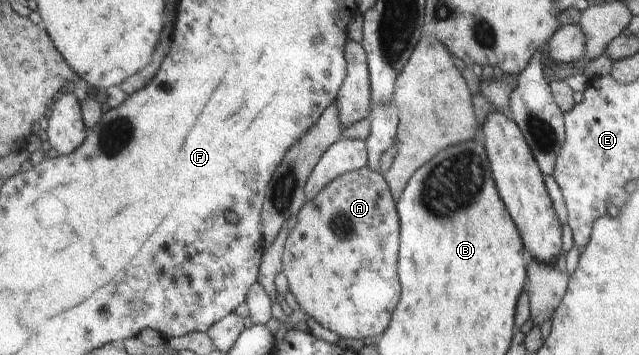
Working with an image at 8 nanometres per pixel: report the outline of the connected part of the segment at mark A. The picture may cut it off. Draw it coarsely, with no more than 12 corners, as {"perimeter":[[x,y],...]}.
{"perimeter":[[385,176],[333,180],[297,214],[282,271],[302,311],[377,339],[400,304]]}

